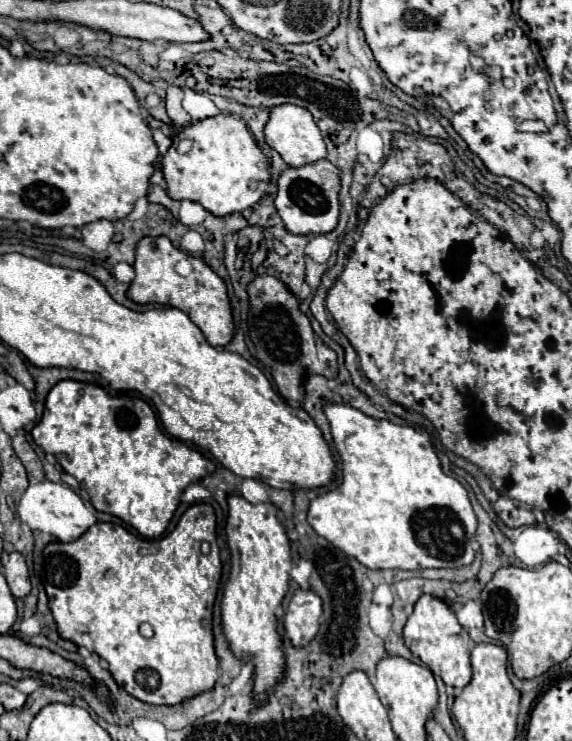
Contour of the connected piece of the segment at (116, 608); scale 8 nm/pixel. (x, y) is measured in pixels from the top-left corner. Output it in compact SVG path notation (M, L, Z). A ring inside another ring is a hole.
M196 503L192 505L178 521L178 527L160 539L142 539L132 535L130 531L126 531L122 525L114 525L114 523L96 523L92 525L80 539L72 541L72 543L50 543L44 549L44 587L50 599L50 611L56 619L58 625L58 633L64 639L70 639L76 645L86 647L88 651L98 653L102 659L108 661L108 671L112 673L114 681L128 691L132 697L144 701L144 703L152 703L152 705L176 705L182 703L186 699L192 699L204 691L210 691L218 679L218 659L214 653L214 637L212 637L212 629L210 629L210 621L212 621L212 605L214 605L214 597L216 597L216 583L220 577L220 551L216 545L216 513L210 505L206 503ZM208 541L212 545L212 553L202 555L200 553L200 543Z

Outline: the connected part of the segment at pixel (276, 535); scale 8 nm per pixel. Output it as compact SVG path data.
M230 495L228 505L230 511L226 521L226 535L232 567L220 603L222 631L234 657L254 667L254 711L268 699L270 691L284 679L286 673L286 657L274 613L288 591L292 569L290 541L282 523L278 521L278 509L272 503L254 505L240 495Z

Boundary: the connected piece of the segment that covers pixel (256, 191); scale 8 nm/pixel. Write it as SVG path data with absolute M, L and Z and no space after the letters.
M220 113L186 127L186 139L192 141L188 153L178 153L176 145L168 149L162 161L168 195L172 199L190 199L214 215L230 215L254 207L270 183L270 159L262 153L256 139L240 117Z

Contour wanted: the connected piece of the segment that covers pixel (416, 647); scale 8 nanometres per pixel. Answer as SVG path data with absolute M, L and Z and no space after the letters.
M420 597L420 601L414 605L414 613L408 617L404 627L404 641L410 647L414 655L420 657L424 665L430 667L430 671L446 685L452 687L466 687L470 683L472 671L470 671L470 651L474 647L468 631L458 623L454 611L448 603L440 601L438 597Z

